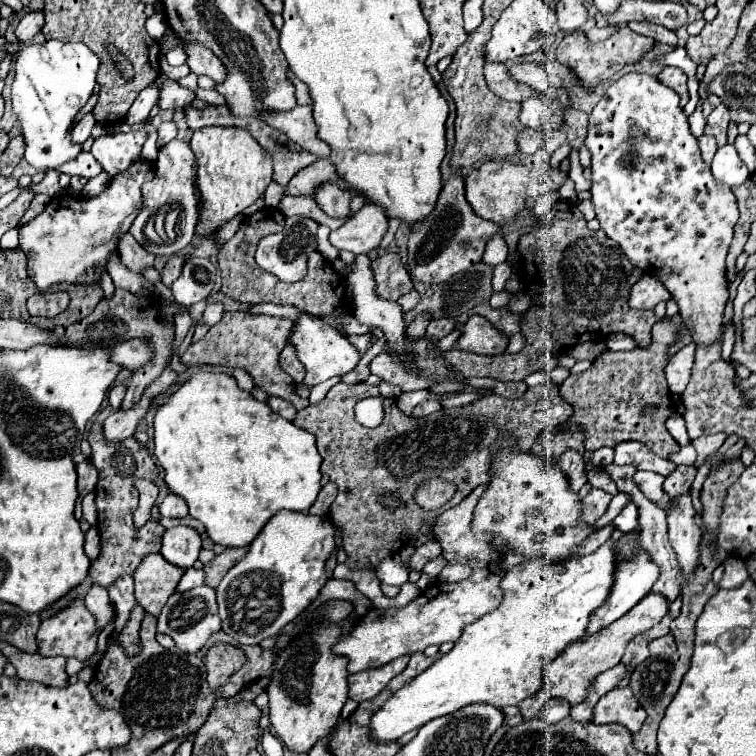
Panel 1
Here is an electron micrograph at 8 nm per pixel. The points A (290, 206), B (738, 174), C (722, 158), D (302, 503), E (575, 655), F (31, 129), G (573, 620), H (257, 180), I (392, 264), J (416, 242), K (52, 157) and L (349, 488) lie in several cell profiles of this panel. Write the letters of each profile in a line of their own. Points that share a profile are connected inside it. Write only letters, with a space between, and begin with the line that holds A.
A
B C
D
E
F K
G
H
I
J
L

